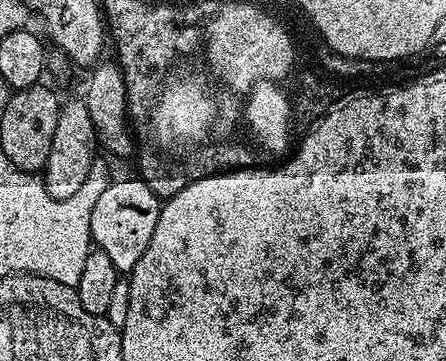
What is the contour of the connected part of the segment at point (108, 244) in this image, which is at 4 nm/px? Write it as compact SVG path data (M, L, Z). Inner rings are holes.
M140 178L112 179L101 198L97 198L91 219L91 238L94 247L105 250L105 255L121 274L130 274L133 266L137 266L141 254L145 254L145 246L149 246L149 238L153 238L153 229L157 226L160 207L160 198Z

